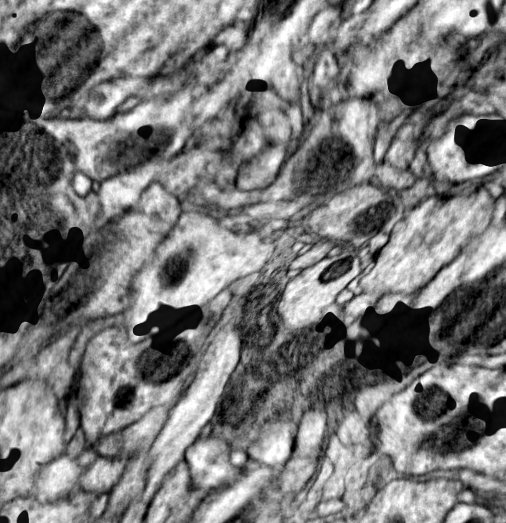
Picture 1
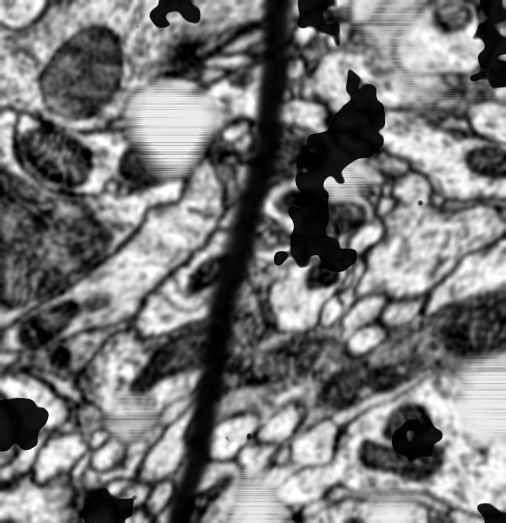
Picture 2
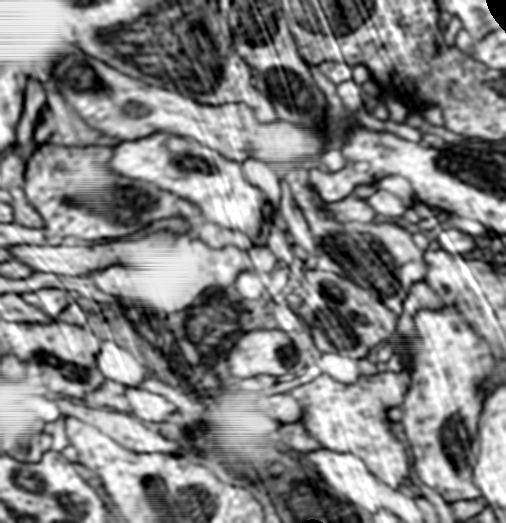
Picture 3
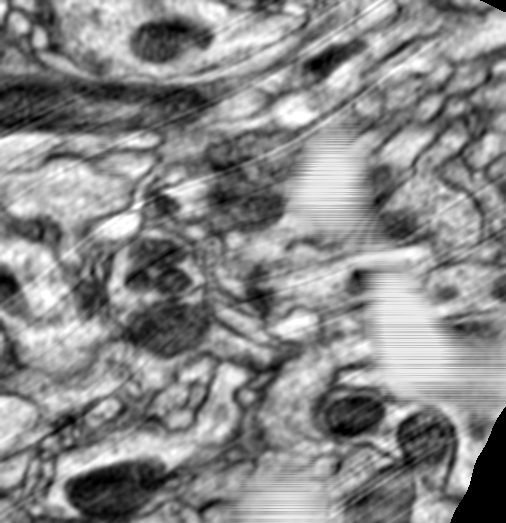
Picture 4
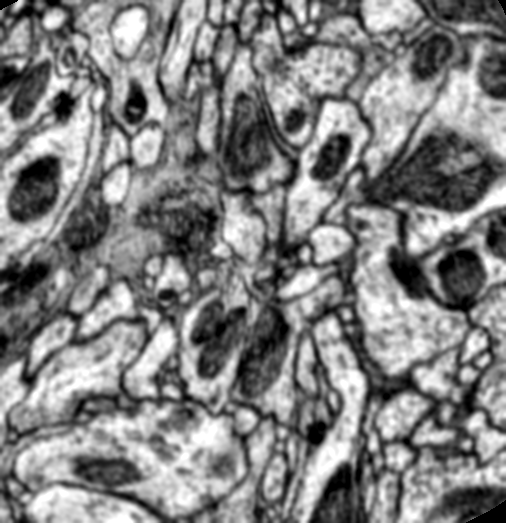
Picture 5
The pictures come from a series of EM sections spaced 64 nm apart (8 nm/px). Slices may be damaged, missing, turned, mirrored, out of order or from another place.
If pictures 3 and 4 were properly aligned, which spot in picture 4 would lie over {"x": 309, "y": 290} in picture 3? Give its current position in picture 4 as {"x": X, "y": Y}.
{"x": 190, "y": 268}

